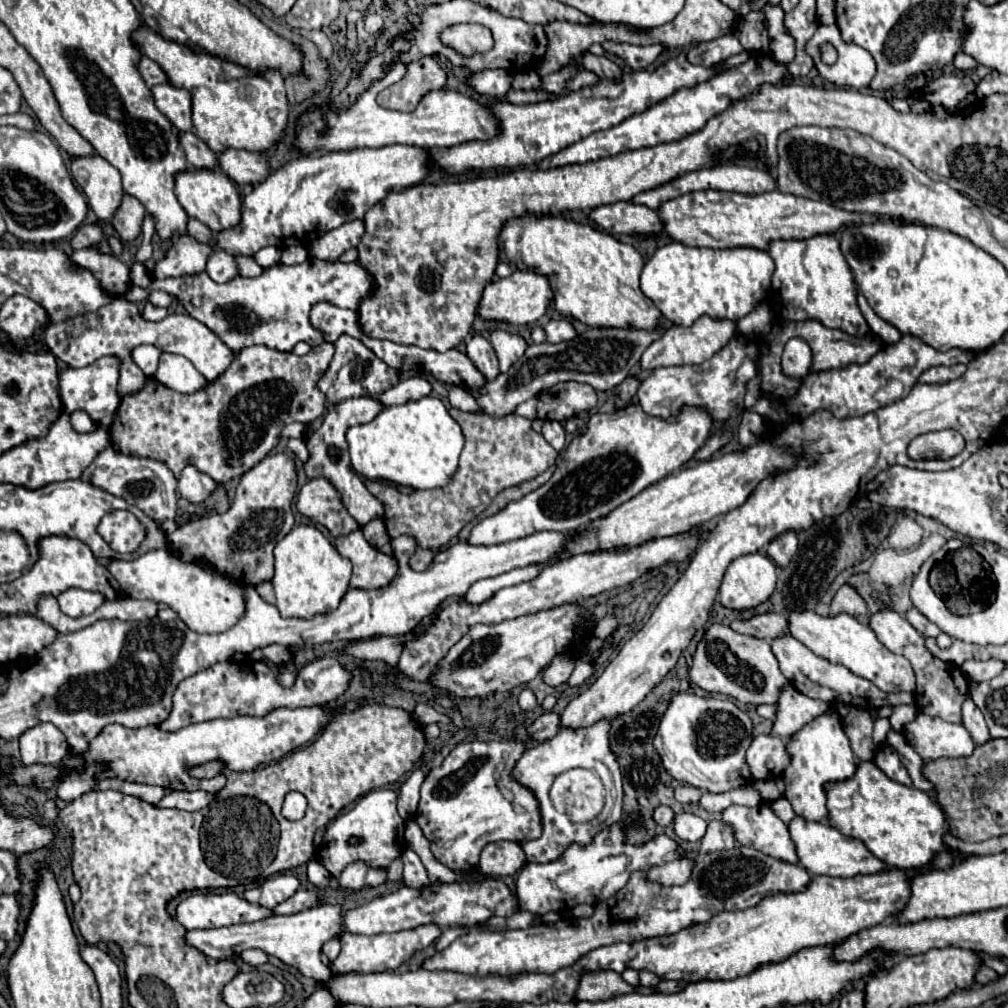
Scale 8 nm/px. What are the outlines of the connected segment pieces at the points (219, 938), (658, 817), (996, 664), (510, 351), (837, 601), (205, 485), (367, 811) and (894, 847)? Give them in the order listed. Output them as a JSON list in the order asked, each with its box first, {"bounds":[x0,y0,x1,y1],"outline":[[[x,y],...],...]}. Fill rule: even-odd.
[{"bounds":[185,905,343,981],"outline":[[[319,905],[313,909],[305,909],[293,915],[271,915],[269,919],[261,919],[257,923],[241,923],[219,929],[201,929],[201,931],[185,931],[185,945],[195,947],[205,957],[211,959],[237,959],[245,949],[263,949],[267,955],[275,955],[287,965],[299,969],[305,977],[313,977],[317,981],[329,981],[331,977],[321,977],[321,945],[333,937],[341,935],[341,915],[343,909],[337,905]]]},{"bounds":[653,805,675,827],"outline":[[[659,805],[659,807],[653,811],[653,821],[655,821],[657,825],[663,825],[663,827],[671,825],[671,823],[673,823],[673,817],[675,817],[675,813],[673,813],[669,807],[665,807],[665,805]]]},{"bounds":[959,659,1005,683],"outline":[[[969,659],[959,669],[963,671],[963,675],[967,679],[973,679],[973,681],[981,683],[981,681],[987,681],[987,679],[997,677],[1005,669],[1005,661],[999,661],[999,659],[989,659],[989,661]]]},{"bounds":[491,329,525,371],"outline":[[[493,329],[491,333],[491,343],[495,347],[495,353],[499,357],[499,367],[501,371],[507,371],[523,353],[525,353],[525,339],[521,335],[503,331],[503,329]]]},{"bounds":[831,583,869,617],"outline":[[[845,583],[831,601],[831,615],[837,615],[837,613],[849,613],[857,617],[869,615],[865,599],[861,599],[861,595],[851,583]]]},{"bounds":[179,461,215,505],"outline":[[[185,461],[185,467],[179,475],[179,493],[191,503],[201,505],[211,491],[215,491],[215,481],[209,479],[209,475],[205,475],[203,471],[197,471],[191,461]]]},{"bounds":[319,789,405,879],"outline":[[[375,789],[363,795],[351,811],[339,815],[329,823],[319,845],[319,859],[327,867],[327,871],[335,879],[339,879],[341,871],[353,861],[363,861],[373,869],[385,869],[405,851],[405,847],[405,821],[397,813],[397,793],[391,789]],[[351,837],[361,837],[363,843],[351,845]]]},{"bounds":[825,761,947,869],"outline":[[[873,761],[859,763],[857,771],[853,773],[853,779],[837,781],[837,783],[825,783],[825,795],[827,795],[827,823],[841,831],[843,835],[861,839],[865,847],[881,859],[889,867],[899,869],[919,869],[925,867],[939,851],[947,849],[947,845],[941,841],[941,835],[947,833],[947,821],[945,813],[939,809],[939,805],[925,793],[915,787],[901,785],[893,779],[889,779]]]}]

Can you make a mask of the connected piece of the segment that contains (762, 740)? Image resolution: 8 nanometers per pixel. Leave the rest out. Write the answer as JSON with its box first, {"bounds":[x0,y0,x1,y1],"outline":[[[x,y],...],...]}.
{"bounds":[745,735,789,781],"outline":[[[757,735],[747,749],[745,761],[749,763],[749,771],[755,781],[773,779],[773,775],[781,775],[789,765],[785,741],[771,735]]]}

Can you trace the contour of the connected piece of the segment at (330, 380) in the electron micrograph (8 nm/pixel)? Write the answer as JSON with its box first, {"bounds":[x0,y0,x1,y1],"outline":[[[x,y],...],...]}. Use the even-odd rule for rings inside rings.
{"bounds":[319,335,401,403],"outline":[[[341,335],[335,341],[335,355],[331,359],[331,365],[325,371],[325,375],[319,379],[319,389],[325,393],[329,403],[339,403],[339,401],[345,401],[351,397],[361,397],[361,395],[375,397],[379,393],[391,389],[399,381],[401,381],[401,373],[397,369],[393,369],[385,361],[377,359],[377,355],[373,355],[373,351],[369,351],[359,339]]]}

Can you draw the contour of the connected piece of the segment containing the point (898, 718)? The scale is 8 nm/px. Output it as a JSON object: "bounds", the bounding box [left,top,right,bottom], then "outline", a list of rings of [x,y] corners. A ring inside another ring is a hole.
{"bounds":[895,705,917,731],"outline":[[[901,705],[895,707],[895,731],[903,731],[907,723],[911,723],[917,717],[917,707],[915,705]]]}

